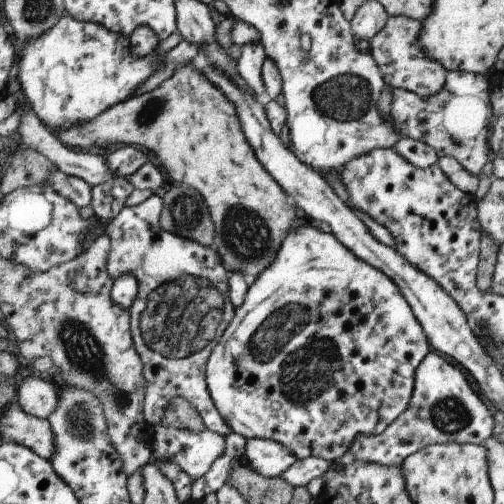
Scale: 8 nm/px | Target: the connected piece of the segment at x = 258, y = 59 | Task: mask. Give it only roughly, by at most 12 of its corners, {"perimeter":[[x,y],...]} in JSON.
{"perimeter":[[261,42],[242,45],[236,70],[245,86],[263,101],[266,88]]}

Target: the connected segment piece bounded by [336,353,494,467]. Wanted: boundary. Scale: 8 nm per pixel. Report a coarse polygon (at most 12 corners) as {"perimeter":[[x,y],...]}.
{"perimeter":[[440,354],[408,408],[336,461],[399,466],[446,443],[484,445],[493,412]]}

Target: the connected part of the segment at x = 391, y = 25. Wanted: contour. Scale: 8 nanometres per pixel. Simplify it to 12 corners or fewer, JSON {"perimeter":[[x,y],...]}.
{"perimeter":[[389,16],[368,52],[385,84],[427,97],[447,72],[418,42],[422,23]]}

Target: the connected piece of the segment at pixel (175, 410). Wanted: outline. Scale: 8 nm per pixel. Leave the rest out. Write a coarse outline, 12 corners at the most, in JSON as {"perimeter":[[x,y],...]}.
{"perimeter":[[176,396],[161,420],[166,428],[204,432],[198,411]]}

